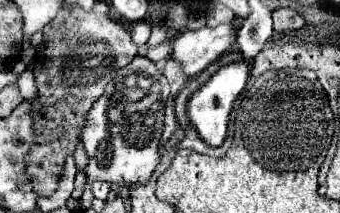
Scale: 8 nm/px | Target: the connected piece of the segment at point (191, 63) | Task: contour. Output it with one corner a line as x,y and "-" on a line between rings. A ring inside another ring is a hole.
228,23
228,25
218,25
216,29
212,29
212,27
202,27
202,29
196,29
196,31
184,31
184,33
180,33
180,35
172,41
170,59
174,59
176,63
180,63
184,75
192,77
192,75
200,73
204,67
208,67
208,65
210,65
214,59
218,59
222,53
232,51
234,39
236,39
236,29
234,29
232,23

